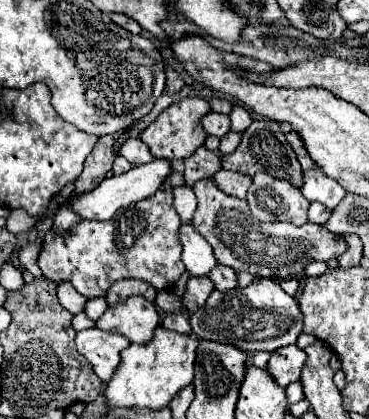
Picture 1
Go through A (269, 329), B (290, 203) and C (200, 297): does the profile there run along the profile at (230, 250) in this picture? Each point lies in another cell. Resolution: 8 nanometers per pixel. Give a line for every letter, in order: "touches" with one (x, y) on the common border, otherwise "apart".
A: touches (269, 277)
B: touches (271, 221)
C: apart

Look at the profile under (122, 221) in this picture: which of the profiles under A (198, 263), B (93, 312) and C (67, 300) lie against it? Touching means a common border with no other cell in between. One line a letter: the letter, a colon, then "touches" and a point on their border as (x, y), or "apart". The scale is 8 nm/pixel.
A: touches (181, 248)
B: touches (96, 297)
C: touches (74, 288)

